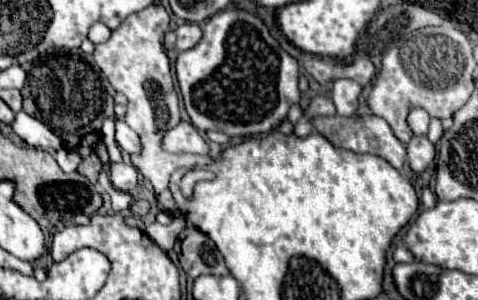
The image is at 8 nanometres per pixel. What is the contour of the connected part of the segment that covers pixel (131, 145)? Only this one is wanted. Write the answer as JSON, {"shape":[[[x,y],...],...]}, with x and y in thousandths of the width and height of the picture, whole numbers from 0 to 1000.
{"shape":[[[243,397],[243,477],[251,497],[259,497],[268,510],[293,503],[289,450],[259,410],[259,397]]]}

